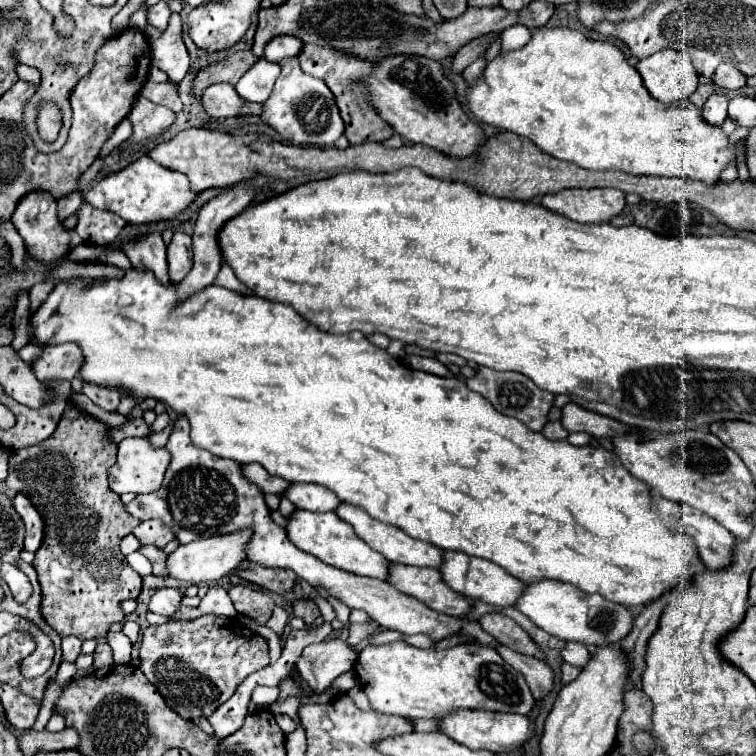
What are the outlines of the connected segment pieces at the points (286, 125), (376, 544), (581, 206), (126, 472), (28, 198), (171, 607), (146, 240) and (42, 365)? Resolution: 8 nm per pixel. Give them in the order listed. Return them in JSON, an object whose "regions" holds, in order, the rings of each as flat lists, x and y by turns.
{"regions":[[[285,58,279,62,279,66,281,66,281,74,273,86,271,96,265,100,259,118,265,124,269,124,273,130,277,130,287,142,293,142,297,146,305,146,305,144,319,148,333,146,335,140,343,134,345,126,329,86,323,80,305,74,297,58]],[[341,504,337,510,337,516,345,522,349,522,355,530,355,534,365,540,373,550,381,552,385,558,389,558,391,562,397,562,397,564,407,564,407,566,423,566,423,568,441,568,443,564,443,550,429,544,429,542,423,542,423,540,417,540,417,538,411,538,407,536,401,528,397,526,391,526,391,524,385,524,385,522,377,522,375,518,371,518,365,510,357,508,357,506,351,506,351,504]],[[615,188,561,190,541,198,541,204,581,224,609,222,625,208,625,192]],[[125,438,119,444,117,462,109,468,109,488,115,494,133,492,133,494,149,494,161,488,165,470,171,462,171,454,167,448,155,448,147,438]],[[33,190,21,198,17,204,17,210,13,212,11,222,15,224,17,232,23,236,27,244,27,252,41,262,53,262,63,258,63,254,69,250,69,232,61,226,57,218,57,204,51,194,45,194,45,190]],[[161,588,157,590,153,596,151,596,151,602,149,602,149,612,155,612,155,614,161,614,161,616,171,616,179,602,181,602,181,592,177,588]],[[147,232,139,240,129,240,123,244,123,252,127,254,135,270,149,270,165,286,171,284,167,276,167,252,161,234]],[[75,342,45,346,43,356,31,368,41,382,73,380,81,370,81,348]]]}

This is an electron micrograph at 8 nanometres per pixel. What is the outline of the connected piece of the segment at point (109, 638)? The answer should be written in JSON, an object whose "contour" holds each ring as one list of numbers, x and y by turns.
{"contour":[[107,632,103,640,111,646,115,654,115,664,127,664,131,660,131,640,123,632]]}

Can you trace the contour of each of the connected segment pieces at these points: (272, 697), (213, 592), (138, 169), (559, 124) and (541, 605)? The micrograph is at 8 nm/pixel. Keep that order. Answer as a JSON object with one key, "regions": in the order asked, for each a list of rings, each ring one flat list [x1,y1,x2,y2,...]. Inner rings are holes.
{"regions":[[[257,686,252,694,252,701,258,707,267,707,275,703,279,696,278,687]],[[213,586,213,588,209,588,209,592,207,592,207,596,201,600,201,606,197,608,197,612,199,612,199,616,201,614,223,614,223,616,237,616,237,610,233,608,233,604,231,604,231,598,229,598,229,594,227,594,227,590,225,588,219,588,219,586]],[[149,156,139,158,137,162,129,164,121,172,109,174,105,180,97,182,95,188,85,196,87,204,91,204,93,208,109,210,135,226,169,222,177,218,195,198,197,198,197,192,191,190,185,174,163,168,161,164,153,162]],[[547,26,531,28,531,40,523,48,517,48,517,50,511,50,511,52,499,52,491,62,487,62,483,74,473,84,467,84,467,104,469,104,471,114,479,122,515,132,519,136,525,136,535,146,545,150,545,154,549,154,553,158,559,158,563,162,577,164,579,168,585,168,585,170,621,170,621,172,635,174,635,176,679,176,679,178,695,178,695,180,701,180,705,184,715,184,717,178,721,176,723,168,731,160,735,160,737,144,729,144,729,140,727,140,727,136,723,134,721,128,709,126,707,122,703,122,701,108,697,108,689,100,679,100,675,104,657,102,647,92,647,88,643,86,643,80,641,80,639,72,633,66,629,66,629,62,625,60,625,54,615,44,601,42,601,40,591,40,583,32,571,30,571,28,547,28]],[[541,580,529,584,515,608,521,610,533,624,563,642,581,642,585,646,599,648,603,644,619,644,633,628,633,614,625,606,609,602,599,594,585,594,565,582]]]}

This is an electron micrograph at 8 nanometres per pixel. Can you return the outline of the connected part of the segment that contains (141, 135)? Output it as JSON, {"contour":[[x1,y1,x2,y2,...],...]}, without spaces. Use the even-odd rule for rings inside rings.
{"contour":[[141,94,135,98,133,102,133,110,127,116,133,124,133,132,129,136,129,140,125,140,119,150,125,150,137,142,143,142,147,138,157,138,161,134,165,134,173,122,175,122,175,112,171,112,165,106,153,104,151,100,143,98]]}

